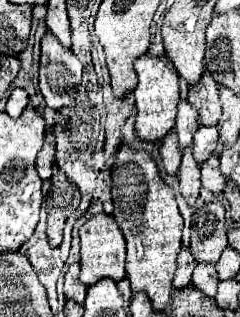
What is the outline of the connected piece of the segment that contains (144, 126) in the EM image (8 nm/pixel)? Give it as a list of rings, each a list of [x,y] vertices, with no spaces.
[[[140,56],[134,62],[136,74],[138,74],[138,86],[134,88],[136,96],[136,138],[144,142],[160,142],[164,134],[168,134],[174,128],[174,118],[176,118],[176,106],[180,100],[178,94],[178,74],[172,62],[166,56],[160,58],[150,58],[150,56]]]

